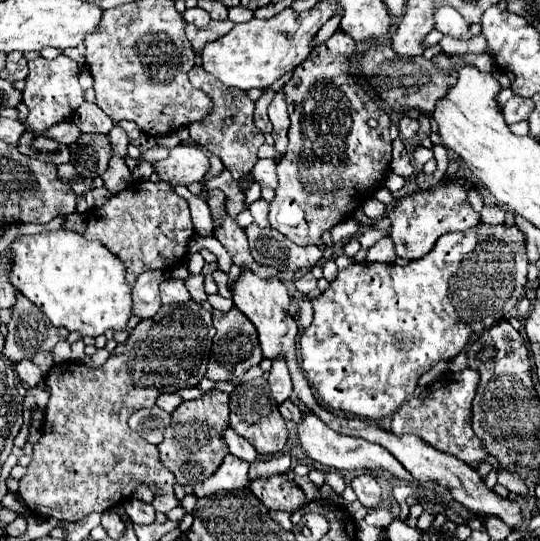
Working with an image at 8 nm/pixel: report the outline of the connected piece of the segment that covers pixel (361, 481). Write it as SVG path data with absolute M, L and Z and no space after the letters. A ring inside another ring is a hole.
M364 473L364 475L358 475L352 479L352 489L354 493L358 495L358 501L364 505L364 507L376 507L380 505L382 497L380 497L380 487L376 483L376 479L370 475L370 473Z

